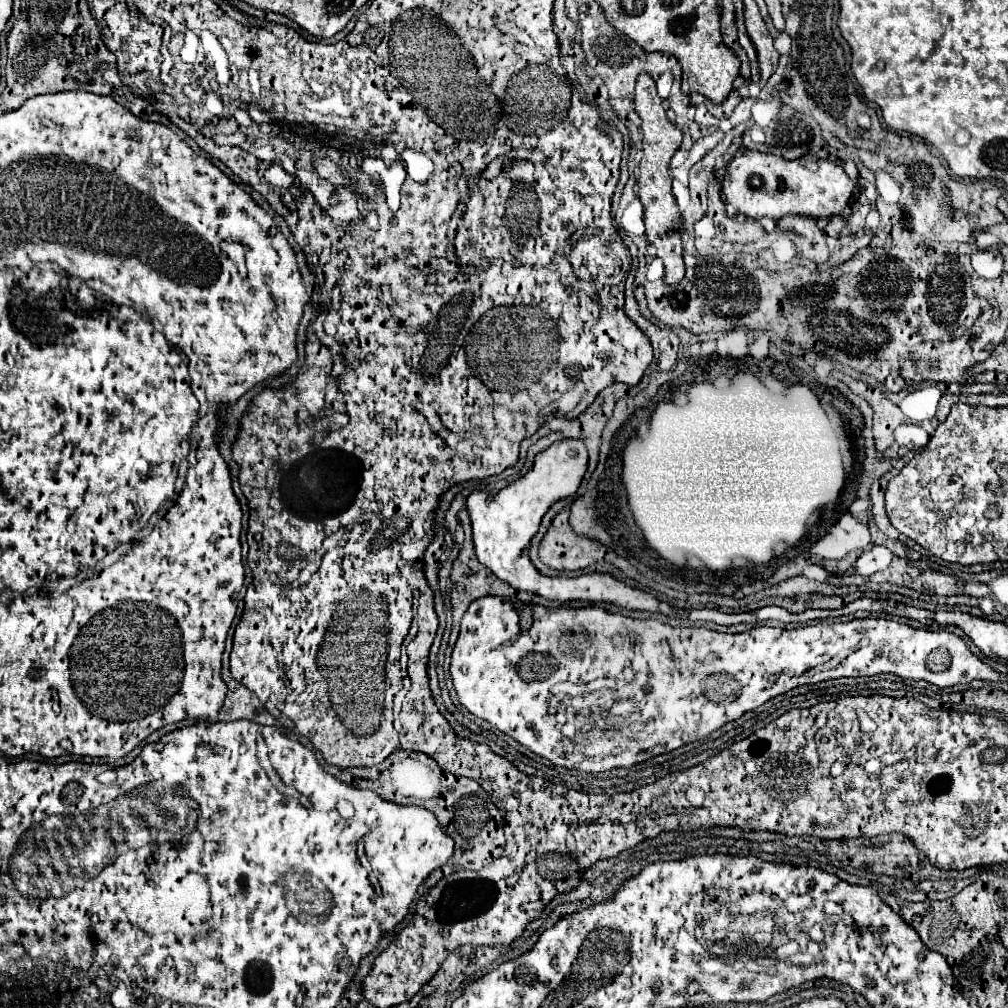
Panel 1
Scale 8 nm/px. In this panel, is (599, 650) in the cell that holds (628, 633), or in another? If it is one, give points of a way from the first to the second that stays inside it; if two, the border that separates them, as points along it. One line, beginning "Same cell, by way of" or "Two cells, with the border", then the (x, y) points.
Same cell, by way of (610, 653)

